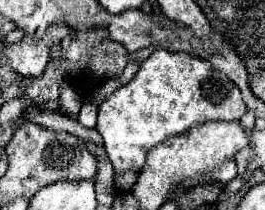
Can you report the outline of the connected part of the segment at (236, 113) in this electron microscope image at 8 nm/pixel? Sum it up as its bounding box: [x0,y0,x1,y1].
[97,50,247,172]

